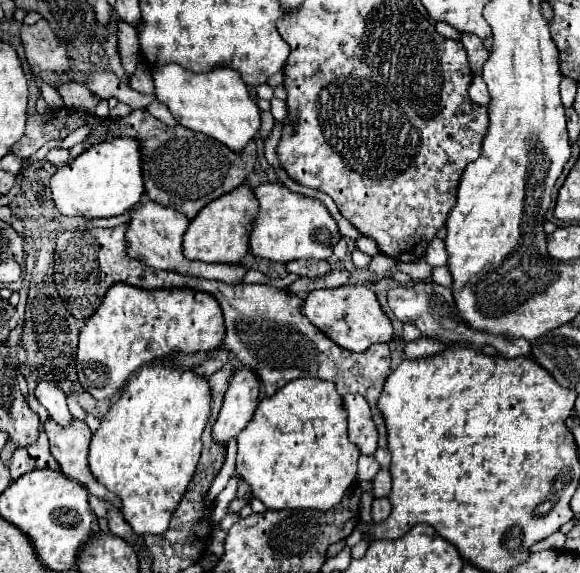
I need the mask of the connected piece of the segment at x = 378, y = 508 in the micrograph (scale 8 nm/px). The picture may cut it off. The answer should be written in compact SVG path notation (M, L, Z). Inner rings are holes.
M374 498L370 516L372 516L374 522L382 522L382 520L386 520L386 518L390 516L390 510L392 510L392 508L390 508L388 498Z

